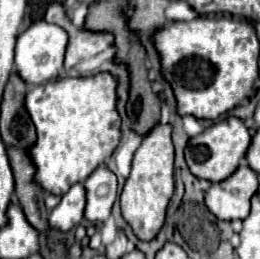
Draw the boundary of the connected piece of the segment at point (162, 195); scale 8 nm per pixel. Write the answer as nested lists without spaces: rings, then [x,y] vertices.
[[[156,125],[152,131],[148,131],[134,153],[132,161],[132,171],[124,183],[122,195],[120,195],[120,205],[122,205],[122,215],[134,229],[136,237],[148,241],[152,239],[166,215],[166,205],[174,193],[174,145],[172,145],[172,125]]]

